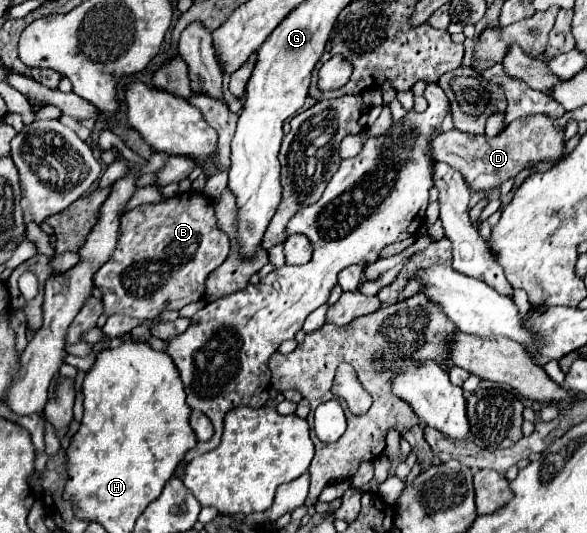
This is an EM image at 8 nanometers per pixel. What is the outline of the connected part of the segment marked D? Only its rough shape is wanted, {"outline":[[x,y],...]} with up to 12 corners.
{"outline":[[540,113],[494,137],[458,129],[434,157],[488,193],[528,163],[558,163],[564,129]]}

